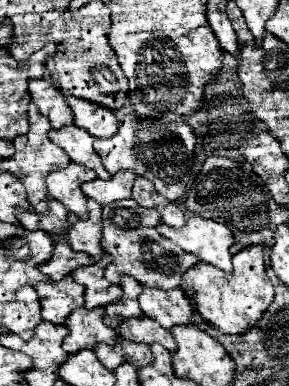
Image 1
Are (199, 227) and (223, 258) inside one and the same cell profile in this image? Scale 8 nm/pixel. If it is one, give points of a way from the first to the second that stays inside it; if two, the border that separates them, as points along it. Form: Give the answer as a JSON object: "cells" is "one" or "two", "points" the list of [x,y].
{"cells":"one","points":[[216,240]]}

